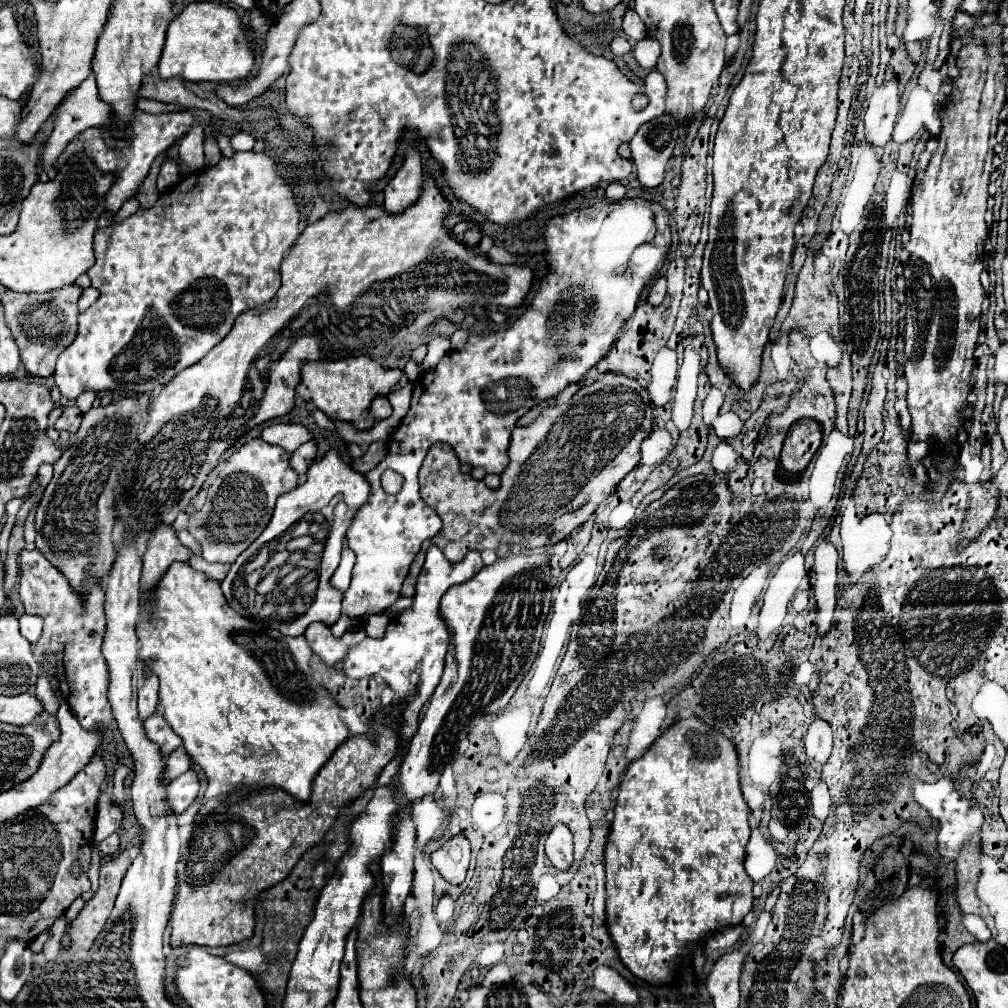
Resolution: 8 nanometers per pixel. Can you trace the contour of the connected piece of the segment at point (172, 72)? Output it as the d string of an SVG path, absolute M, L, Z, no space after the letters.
M190 3L168 25L164 53L158 63L162 79L182 77L186 81L232 83L244 81L254 69L254 28L269 29L273 19L260 8L251 11L249 25L244 25L236 9L222 3Z

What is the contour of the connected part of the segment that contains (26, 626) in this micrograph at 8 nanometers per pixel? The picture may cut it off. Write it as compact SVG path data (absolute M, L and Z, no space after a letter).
M20 615L18 617L20 621L20 633L30 641L30 643L36 643L40 633L42 633L42 619L40 617L34 617L34 615Z

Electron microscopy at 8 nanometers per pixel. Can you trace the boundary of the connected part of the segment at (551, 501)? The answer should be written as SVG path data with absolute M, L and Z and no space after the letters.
M606 373L600 381L580 389L566 405L550 405L532 425L516 427L512 431L508 449L510 463L500 475L498 489L490 489L484 481L474 481L470 475L464 475L452 447L448 443L434 443L420 467L420 495L442 519L442 529L432 539L432 545L436 545L452 563L462 561L470 549L498 549L500 543L518 543L522 547L536 545L536 539L552 525L554 519L562 513L574 511L592 497L598 503L606 501L622 477L638 465L640 445L652 431L652 411L650 395L636 379Z

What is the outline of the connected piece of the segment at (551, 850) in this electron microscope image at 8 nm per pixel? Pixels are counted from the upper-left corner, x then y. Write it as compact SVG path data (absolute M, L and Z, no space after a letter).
M556 823L546 839L546 855L558 869L572 865L572 833L564 823Z

